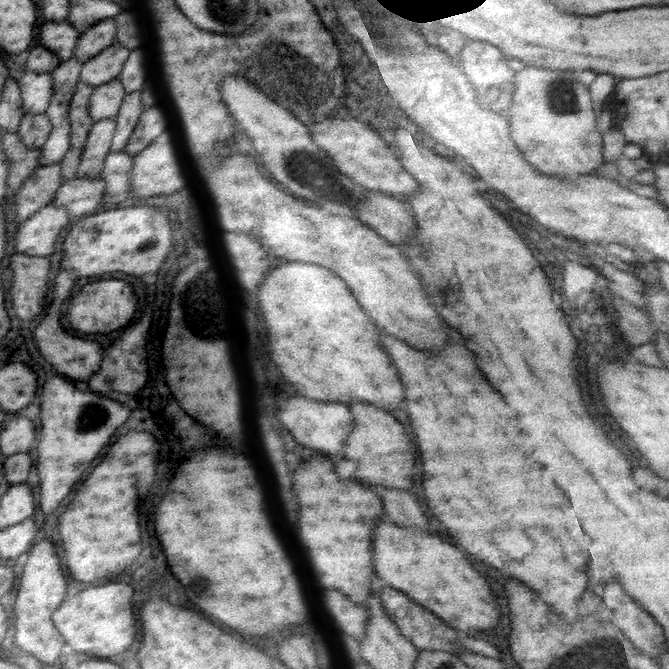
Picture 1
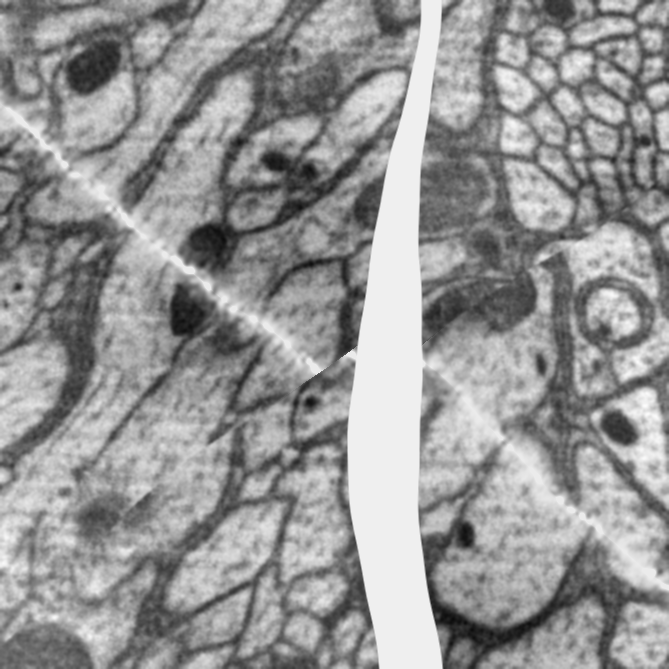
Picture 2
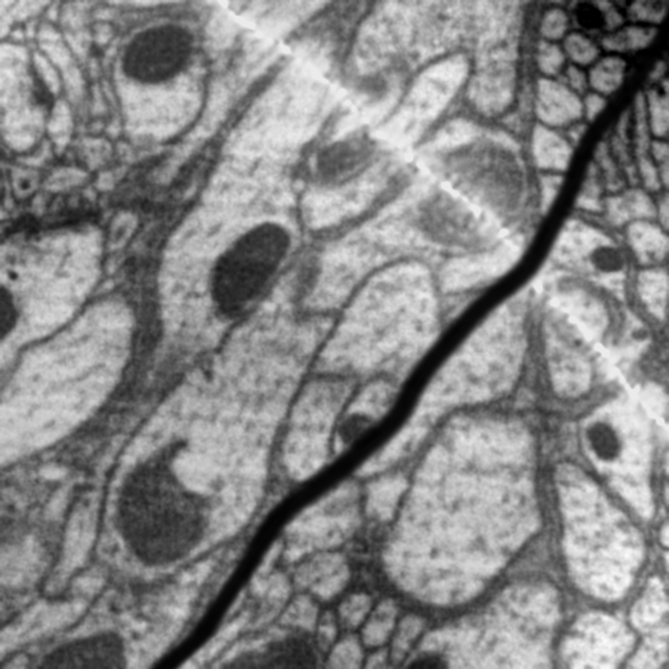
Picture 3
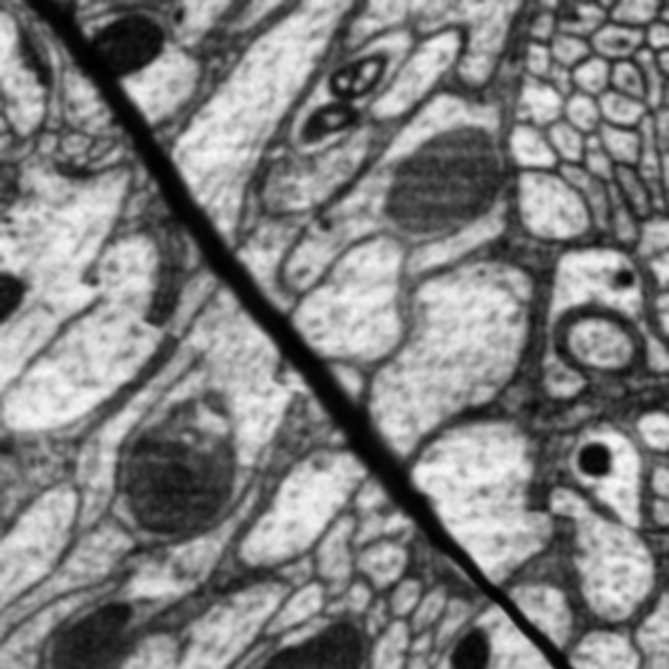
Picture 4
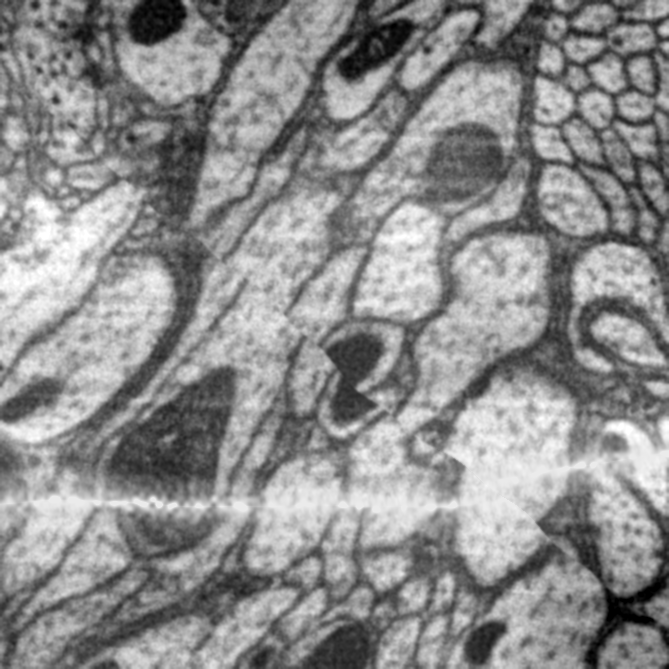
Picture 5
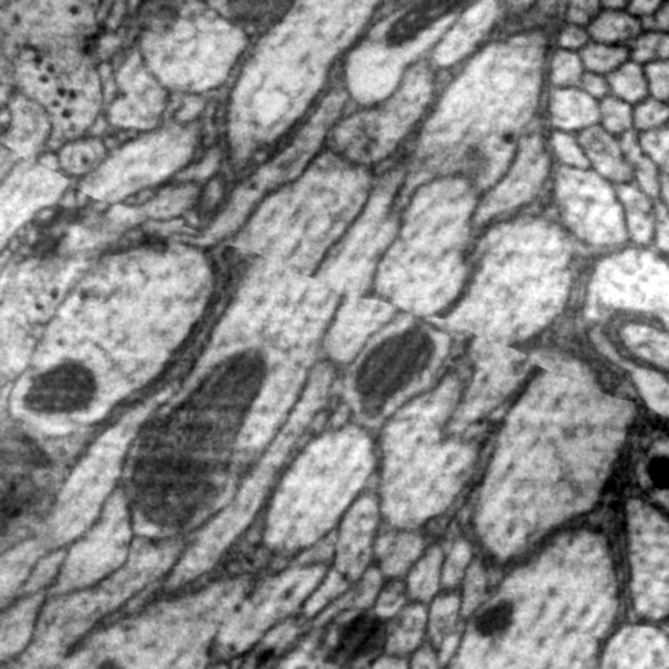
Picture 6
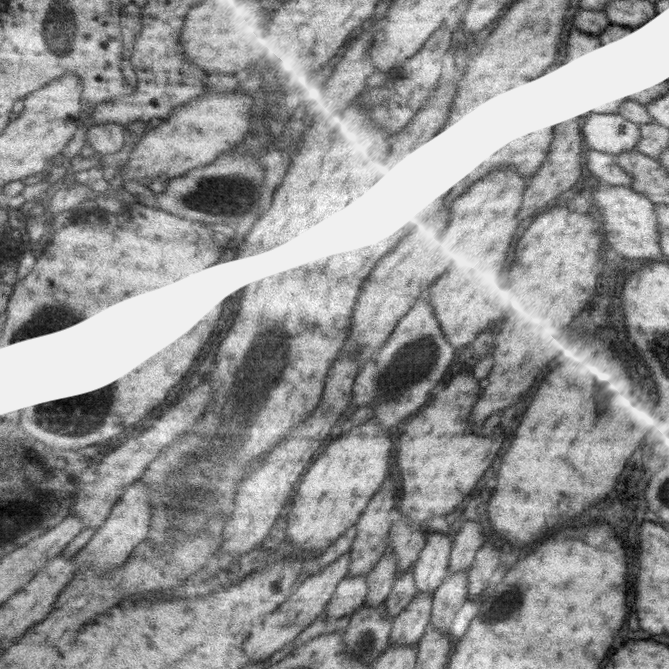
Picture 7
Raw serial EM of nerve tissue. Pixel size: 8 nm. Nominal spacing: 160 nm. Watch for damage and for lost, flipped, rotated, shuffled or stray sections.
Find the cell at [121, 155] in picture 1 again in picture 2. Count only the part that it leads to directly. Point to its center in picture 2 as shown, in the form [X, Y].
[589, 213]

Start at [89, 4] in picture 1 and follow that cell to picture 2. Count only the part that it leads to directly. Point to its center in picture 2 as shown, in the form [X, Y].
[627, 53]

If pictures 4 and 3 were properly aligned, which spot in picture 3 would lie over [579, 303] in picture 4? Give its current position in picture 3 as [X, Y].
[572, 280]

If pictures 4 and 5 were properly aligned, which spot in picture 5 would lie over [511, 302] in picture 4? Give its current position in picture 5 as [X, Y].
[520, 286]

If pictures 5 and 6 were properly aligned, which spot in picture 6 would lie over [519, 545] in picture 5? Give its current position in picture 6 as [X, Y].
[518, 545]

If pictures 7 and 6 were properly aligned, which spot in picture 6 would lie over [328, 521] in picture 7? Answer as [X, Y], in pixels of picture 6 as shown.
[326, 498]

